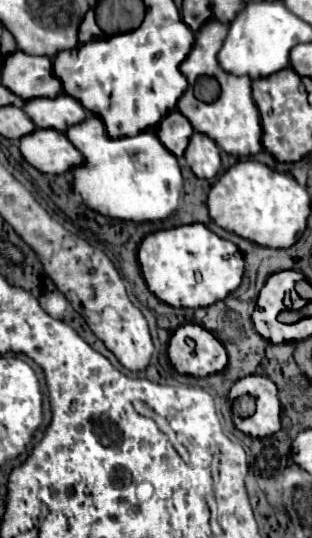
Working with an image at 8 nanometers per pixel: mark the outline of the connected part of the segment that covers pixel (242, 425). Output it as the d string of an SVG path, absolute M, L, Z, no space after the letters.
M252 375L236 381L230 393L250 393L256 397L256 413L246 419L234 419L234 425L250 437L266 437L280 429L280 401L276 385L264 375Z

